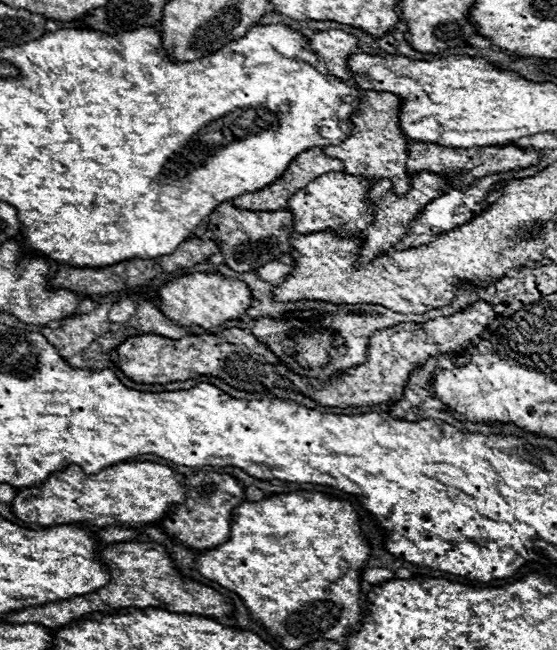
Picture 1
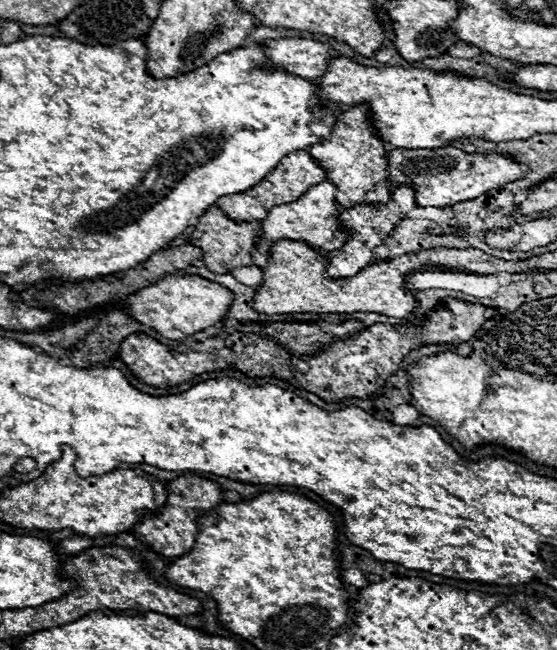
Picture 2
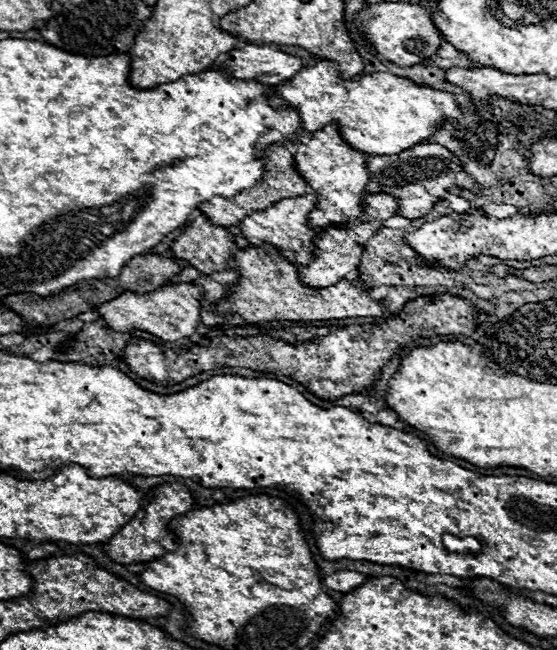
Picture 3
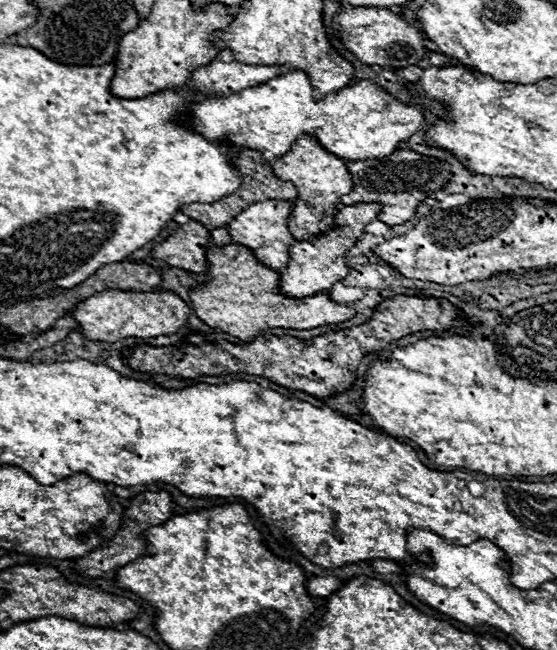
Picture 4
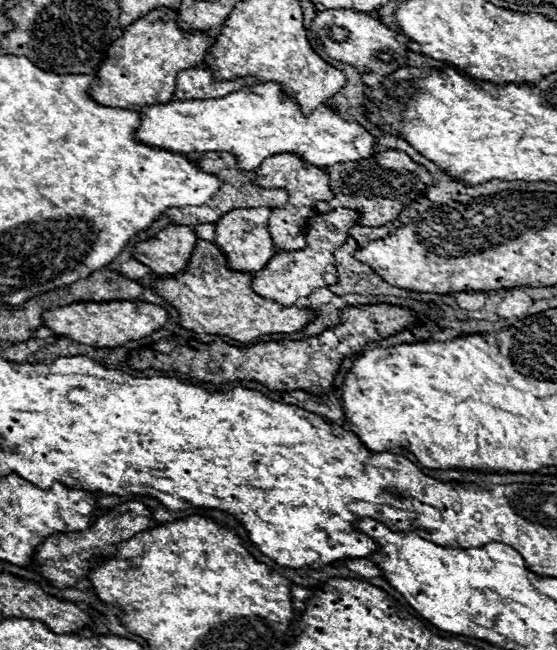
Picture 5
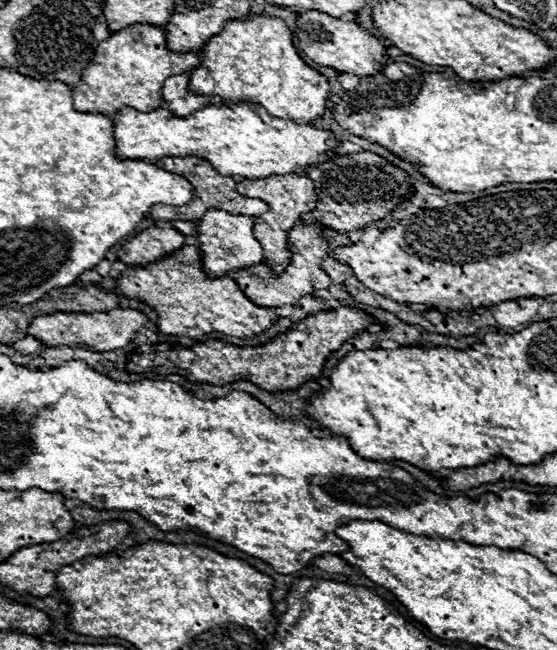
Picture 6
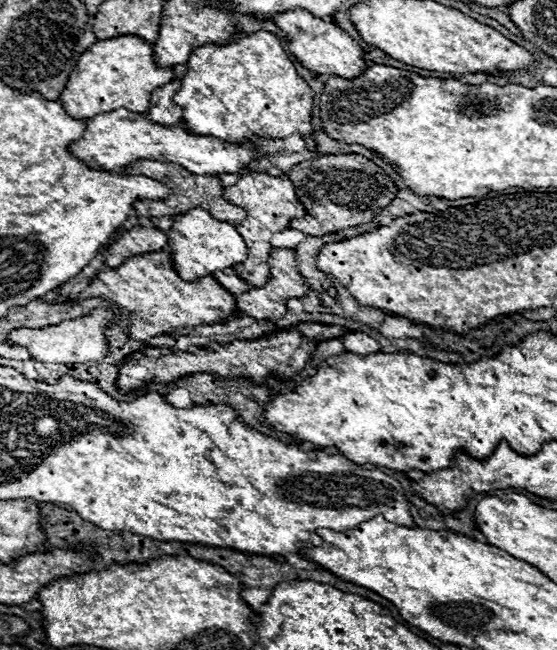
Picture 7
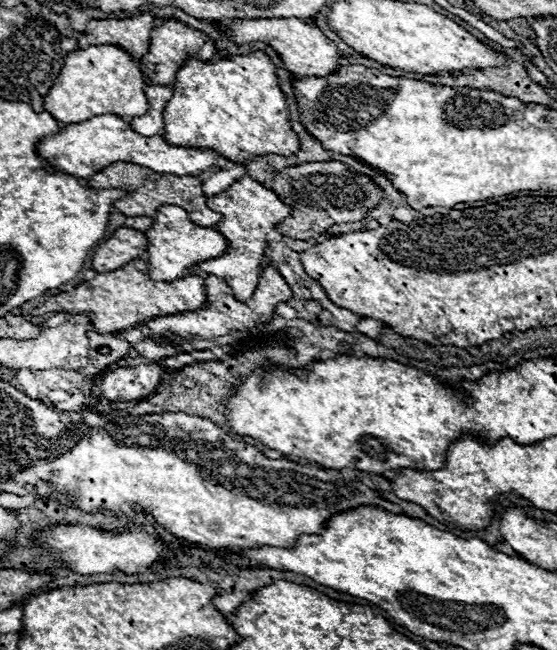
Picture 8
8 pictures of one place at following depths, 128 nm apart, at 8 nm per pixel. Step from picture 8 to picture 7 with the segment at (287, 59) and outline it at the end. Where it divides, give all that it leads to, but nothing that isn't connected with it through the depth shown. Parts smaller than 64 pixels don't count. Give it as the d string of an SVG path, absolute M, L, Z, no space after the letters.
M290 10L284 14L274 14L272 22L282 30L288 52L310 72L324 76L354 78L362 74L362 68L366 68L366 60L362 58L364 54L362 48L332 22L324 22L306 10Z

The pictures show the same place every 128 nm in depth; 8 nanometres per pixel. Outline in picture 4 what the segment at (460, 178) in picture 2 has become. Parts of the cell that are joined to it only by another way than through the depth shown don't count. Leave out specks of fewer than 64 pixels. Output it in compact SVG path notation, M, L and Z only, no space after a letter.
M398 148L390 156L384 156L384 158L368 158L368 160L350 162L348 172L352 176L354 188L350 194L342 196L340 202L344 206L364 204L364 202L382 204L382 210L378 214L380 222L384 222L388 226L404 224L406 220L412 218L412 214L416 212L416 206L420 202L424 202L426 194L440 188L450 178L450 172L436 168L438 164L434 164L432 160L434 158L424 158L416 152Z

